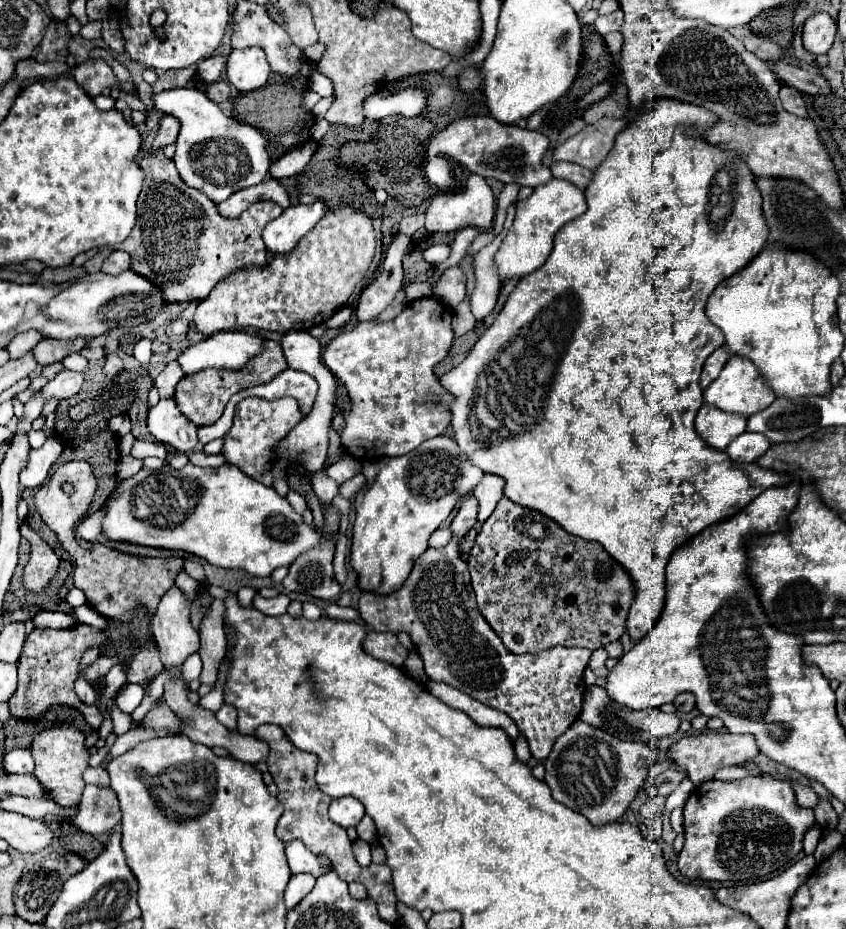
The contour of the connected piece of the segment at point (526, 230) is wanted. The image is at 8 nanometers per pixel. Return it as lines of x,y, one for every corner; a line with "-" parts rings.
550,179
550,181
536,187
528,199
516,203
516,219
508,235
504,237
500,249
494,255
494,269
502,277
500,283
506,283
510,279
522,279
540,269
552,251
554,233
560,231
566,223
570,223
570,219
576,219
586,213
586,201
582,189
574,187
564,179

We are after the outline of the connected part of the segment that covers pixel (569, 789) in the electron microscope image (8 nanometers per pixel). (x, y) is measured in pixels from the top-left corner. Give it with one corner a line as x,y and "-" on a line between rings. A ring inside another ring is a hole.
580,719
572,723
572,727
554,743
550,757
544,761
546,767
546,783
552,791
552,799
570,807
570,809
578,809
590,823
594,825
604,825
608,821
616,821
622,817
622,813
626,811
626,807
630,805
630,801
634,799
636,791
640,789
640,785
644,783
652,763
658,759
658,749
652,743
642,743
642,741
620,741
614,735
602,731
602,729
594,729
592,725
582,723
-
568,763
574,765
574,769
580,769
584,773
584,769
594,775
596,785
586,785
580,775
574,775
574,771
568,771

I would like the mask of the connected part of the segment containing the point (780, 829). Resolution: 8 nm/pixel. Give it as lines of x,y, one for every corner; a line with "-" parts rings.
744,777
738,781
706,781
696,785
684,805
684,849
678,869
690,879
748,881
766,877
802,851
806,831
814,827
814,811
796,803
790,781

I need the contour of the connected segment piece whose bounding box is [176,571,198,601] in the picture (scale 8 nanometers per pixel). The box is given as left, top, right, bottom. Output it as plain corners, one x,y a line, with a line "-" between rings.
180,571
180,575
176,575
176,585
188,595
188,599
192,599
194,601
194,597
196,597
196,581
186,573
186,571

